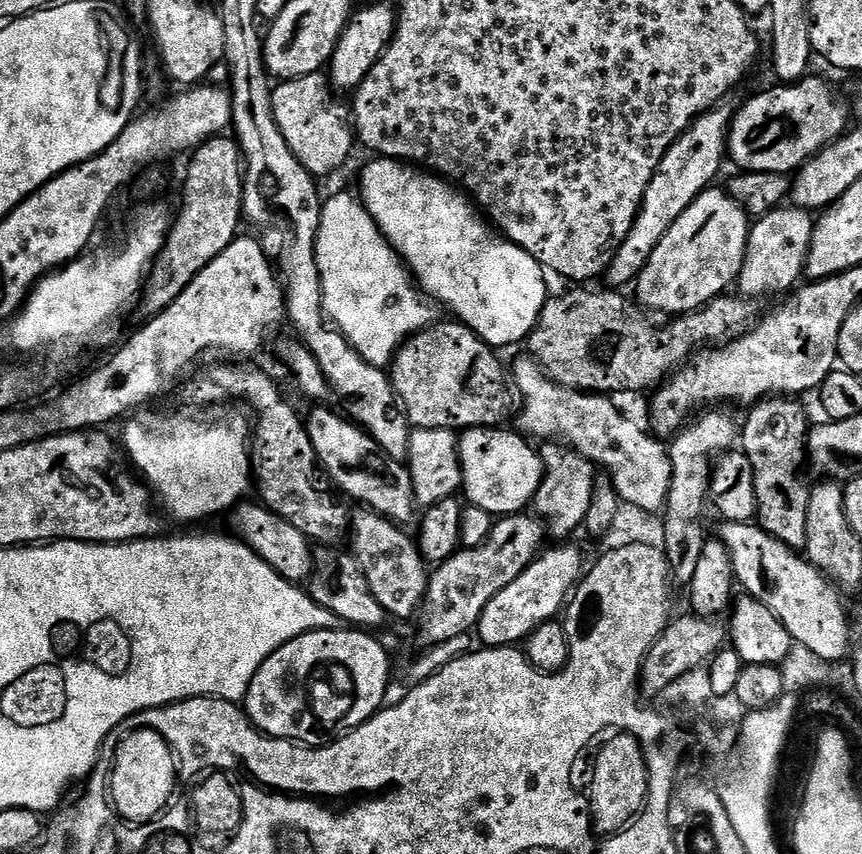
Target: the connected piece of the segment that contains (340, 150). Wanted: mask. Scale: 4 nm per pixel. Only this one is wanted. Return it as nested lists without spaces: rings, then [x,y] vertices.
[[[323,71],[314,74],[306,74],[302,78],[293,80],[281,80],[272,90],[272,113],[276,119],[278,130],[282,130],[282,138],[286,138],[286,146],[306,166],[306,170],[312,176],[323,178],[331,172],[336,172],[352,156],[352,144],[354,145],[354,124],[350,119],[350,108],[334,95],[334,89]]]

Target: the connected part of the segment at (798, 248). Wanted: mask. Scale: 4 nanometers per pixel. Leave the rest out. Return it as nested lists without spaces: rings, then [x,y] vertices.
[[[781,206],[768,215],[759,217],[751,225],[748,234],[746,254],[738,277],[739,295],[761,298],[760,296],[772,296],[775,292],[791,293],[801,283],[800,275],[805,275],[815,229],[813,213],[795,206]]]

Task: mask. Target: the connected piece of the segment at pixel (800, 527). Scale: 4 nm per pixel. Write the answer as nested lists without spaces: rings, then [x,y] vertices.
[[[769,396],[758,403],[751,405],[747,409],[748,417],[742,420],[742,451],[744,456],[750,462],[750,470],[754,470],[754,494],[756,495],[756,520],[758,526],[766,534],[770,534],[774,538],[778,538],[778,542],[782,542],[787,548],[793,550],[806,549],[806,514],[810,511],[810,484],[804,481],[804,476],[800,471],[806,468],[806,441],[810,431],[810,423],[808,424],[808,412],[800,405],[801,401],[796,398],[787,396]]]

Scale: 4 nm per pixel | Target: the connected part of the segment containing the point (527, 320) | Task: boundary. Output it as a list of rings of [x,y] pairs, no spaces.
[[[376,158],[373,160],[376,161],[374,161],[373,164],[366,165],[364,173],[360,176],[358,195],[360,199],[363,200],[364,206],[370,214],[370,218],[374,220],[380,233],[387,238],[388,245],[393,248],[396,253],[400,255],[401,260],[404,261],[421,293],[423,293],[425,297],[431,298],[437,305],[439,305],[438,303],[445,304],[445,306],[456,315],[453,317],[455,317],[459,323],[465,324],[466,327],[470,329],[471,332],[475,332],[480,339],[491,344],[493,349],[501,350],[500,348],[508,348],[511,344],[523,345],[538,322],[544,305],[547,304],[550,299],[548,284],[544,281],[544,276],[546,277],[545,269],[540,267],[539,262],[534,259],[533,256],[526,254],[526,250],[522,250],[517,244],[512,243],[511,240],[493,231],[489,221],[485,219],[483,215],[480,215],[481,217],[476,216],[477,209],[474,207],[473,201],[469,199],[455,183],[449,182],[447,179],[441,178],[439,175],[433,174],[423,167],[413,166],[411,163],[403,160],[394,160],[391,158]]]

